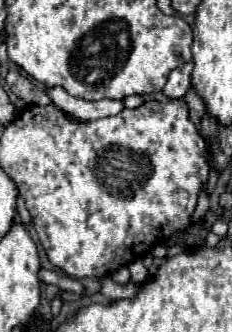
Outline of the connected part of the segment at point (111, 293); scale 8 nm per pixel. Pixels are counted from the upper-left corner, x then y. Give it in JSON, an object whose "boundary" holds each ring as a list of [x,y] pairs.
{"boundary":[[[111,275],[101,279],[101,295],[107,299],[129,299],[137,294],[139,286],[133,283],[128,285],[119,285],[111,279]]]}

